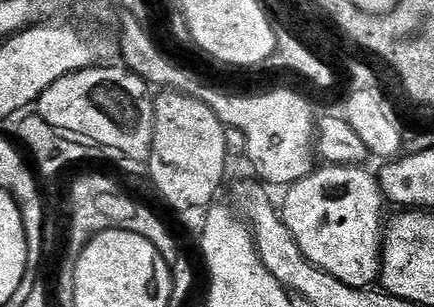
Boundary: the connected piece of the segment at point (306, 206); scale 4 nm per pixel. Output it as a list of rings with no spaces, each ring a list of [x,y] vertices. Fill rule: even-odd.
[[[330,164],[320,165],[309,176],[305,176],[300,182],[294,182],[293,185],[286,187],[283,198],[283,206],[281,205],[281,220],[287,226],[287,231],[293,236],[295,244],[301,248],[301,252],[308,258],[318,270],[329,272],[329,276],[333,276],[337,280],[341,280],[343,286],[351,286],[357,291],[362,291],[364,288],[371,288],[371,286],[380,281],[381,278],[381,255],[383,252],[383,235],[385,233],[385,217],[383,218],[383,206],[385,207],[384,194],[382,188],[379,186],[378,177],[374,173],[363,170],[362,165],[358,166],[333,166]]]

